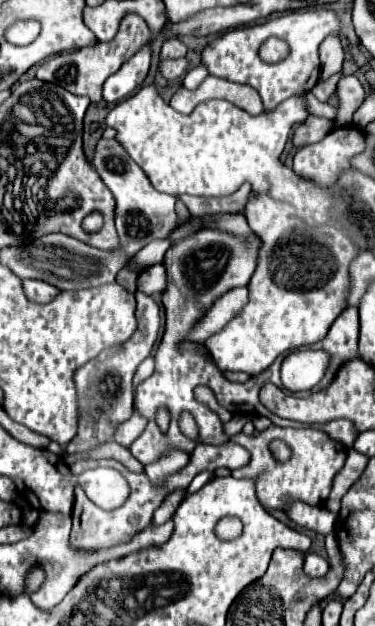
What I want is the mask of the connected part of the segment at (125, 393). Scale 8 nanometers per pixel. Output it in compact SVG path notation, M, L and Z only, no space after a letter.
M121 270L117 274L117 282L131 294L137 296L137 330L131 336L129 342L125 342L119 348L111 348L101 352L95 360L89 364L81 366L75 372L75 386L79 394L79 432L77 436L67 444L67 454L75 452L85 452L93 448L95 444L107 442L113 438L113 428L125 420L131 418L133 414L133 374L137 366L151 354L159 332L161 332L161 304L153 300L145 292L137 292L137 282L133 282L133 272Z

